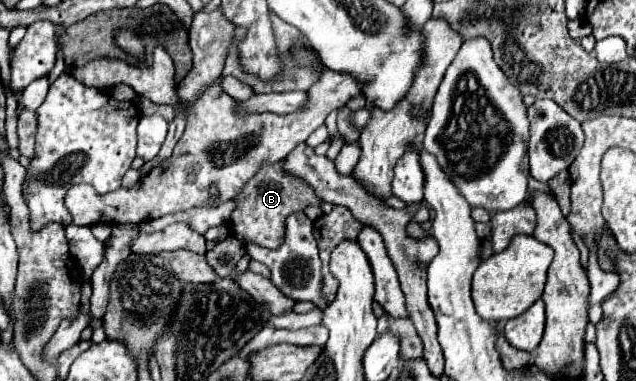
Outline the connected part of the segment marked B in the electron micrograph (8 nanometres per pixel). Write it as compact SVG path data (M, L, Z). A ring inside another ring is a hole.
M283 163L261 167L259 175L255 175L255 179L251 179L247 187L243 187L243 193L235 197L237 207L231 213L235 237L261 243L267 249L275 249L279 247L279 243L283 243L283 223L291 211L301 211L301 207L305 205L321 205L319 199L311 195L309 187L303 187L303 183L295 183L295 179L287 179L287 175L279 171L281 165Z

